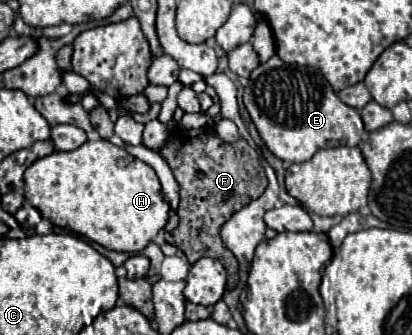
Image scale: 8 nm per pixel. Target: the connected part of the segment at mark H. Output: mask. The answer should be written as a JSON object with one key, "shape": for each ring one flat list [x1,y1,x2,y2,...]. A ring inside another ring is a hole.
{"shape":[[110,140,84,142,72,152,52,152,24,172,26,200,54,226,86,236,104,248,136,254,166,226,170,206,164,202,156,172]]}

